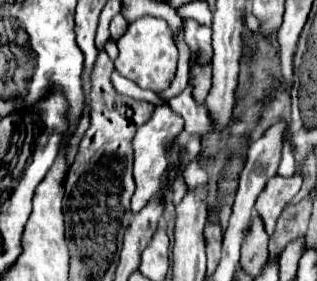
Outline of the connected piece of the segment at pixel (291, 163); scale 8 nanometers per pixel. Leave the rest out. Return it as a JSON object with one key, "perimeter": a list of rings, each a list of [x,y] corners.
{"perimeter":[[[287,141],[283,145],[283,159],[281,159],[281,165],[279,165],[279,171],[277,173],[283,175],[283,177],[291,177],[295,173],[295,159],[291,155],[291,147],[289,147]]]}

